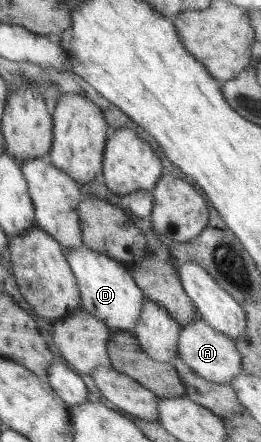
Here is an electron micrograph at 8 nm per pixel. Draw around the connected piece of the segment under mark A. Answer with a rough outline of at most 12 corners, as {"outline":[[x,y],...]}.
{"outline":[[200,316],[181,327],[178,357],[211,382],[242,370],[236,342]]}

